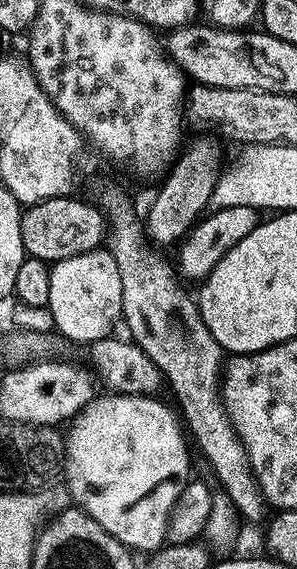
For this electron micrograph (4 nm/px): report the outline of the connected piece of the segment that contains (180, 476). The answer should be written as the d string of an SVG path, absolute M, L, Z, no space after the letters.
M105 394L91 399L69 420L66 439L64 435L66 487L74 498L71 499L73 506L96 521L96 525L105 529L112 538L120 540L135 552L153 553L163 544L164 524L178 494L188 482L186 445L174 424L173 415L160 400L154 399L156 397L149 394Z

